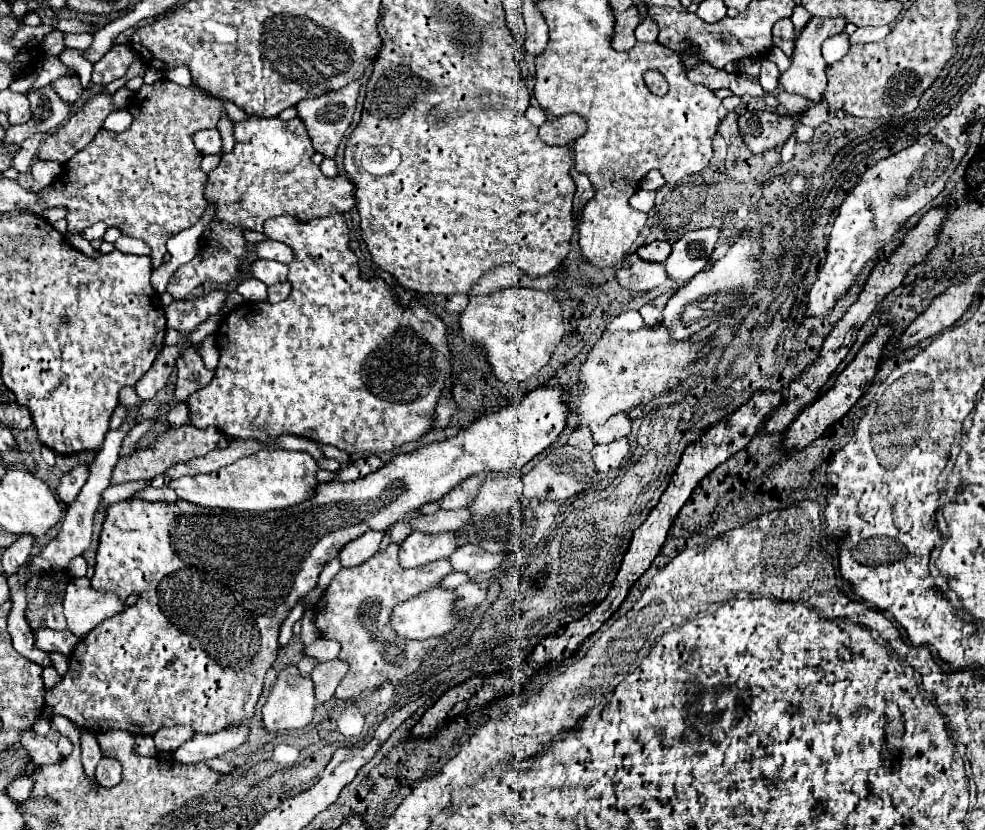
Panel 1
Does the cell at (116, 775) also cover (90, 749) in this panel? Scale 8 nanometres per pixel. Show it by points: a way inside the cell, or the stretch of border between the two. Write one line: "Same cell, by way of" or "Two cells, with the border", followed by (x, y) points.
Two cells, with the border (97, 784), (95, 770), (98, 763), (100, 762), (100, 759), (103, 759), (103, 757)

